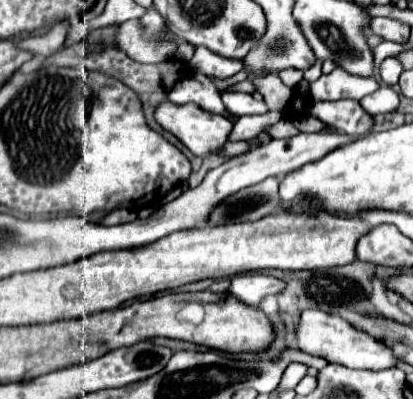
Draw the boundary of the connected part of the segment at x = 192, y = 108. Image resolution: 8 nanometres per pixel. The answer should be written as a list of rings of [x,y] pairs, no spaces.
[[[162,101],[158,107],[156,107],[156,121],[170,133],[174,133],[194,155],[212,155],[212,153],[218,153],[226,143],[228,143],[228,137],[232,133],[232,121],[224,115],[214,115],[214,113],[208,113],[204,111],[202,107],[194,105],[194,103],[184,103],[184,105],[176,105],[176,103],[170,103],[170,101]]]

